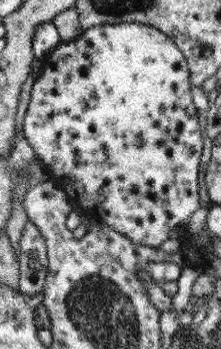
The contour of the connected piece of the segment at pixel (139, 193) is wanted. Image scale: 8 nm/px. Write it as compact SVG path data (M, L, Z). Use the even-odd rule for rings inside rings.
M126 22L121 24L95 25L84 29L81 37L66 43L59 43L46 60L41 60L41 72L36 77L30 93L23 130L28 144L32 146L36 157L49 172L50 180L58 183L69 198L72 206L79 207L91 220L108 224L116 232L126 236L132 244L154 246L159 248L168 239L170 231L190 219L200 208L198 180L200 180L200 156L204 146L200 124L199 110L194 106L191 95L191 82L186 57L164 32L152 26Z

